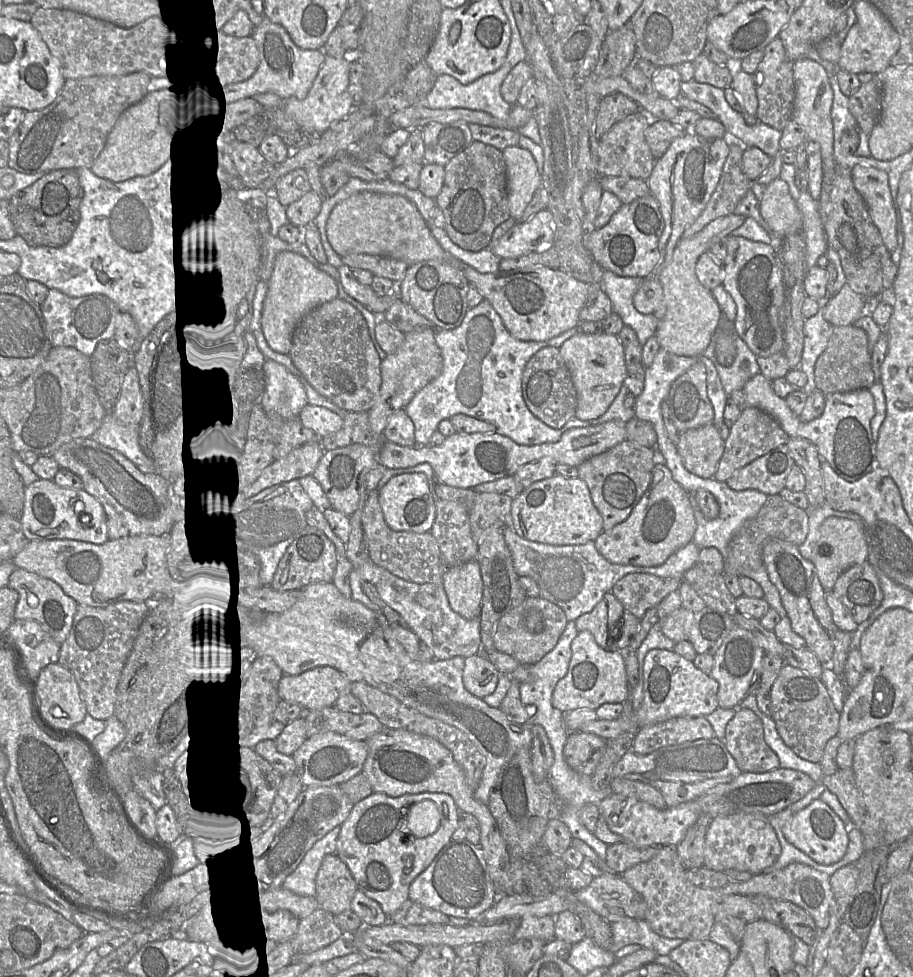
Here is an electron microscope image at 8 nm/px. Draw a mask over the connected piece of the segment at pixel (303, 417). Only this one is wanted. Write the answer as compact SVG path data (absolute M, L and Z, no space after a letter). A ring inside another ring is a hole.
M309 404L301 410L298 418L305 428L312 430L319 438L334 434L343 426L343 416Z

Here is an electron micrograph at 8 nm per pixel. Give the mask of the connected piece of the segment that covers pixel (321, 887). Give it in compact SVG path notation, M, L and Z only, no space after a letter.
M336 853L326 854L316 876L315 897L320 908L333 915L350 909L357 889L347 865Z

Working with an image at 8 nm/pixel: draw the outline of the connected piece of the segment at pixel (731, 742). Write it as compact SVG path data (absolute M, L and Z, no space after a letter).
M737 709L728 722L723 744L742 773L765 773L780 768L777 755L764 740L760 718L749 709Z

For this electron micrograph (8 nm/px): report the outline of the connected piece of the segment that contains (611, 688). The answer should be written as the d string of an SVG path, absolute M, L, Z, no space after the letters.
M579 631L571 643L571 659L567 674L560 679L552 694L552 704L561 712L587 708L596 710L605 703L625 703L629 700L629 684L624 653L604 650L589 631Z

